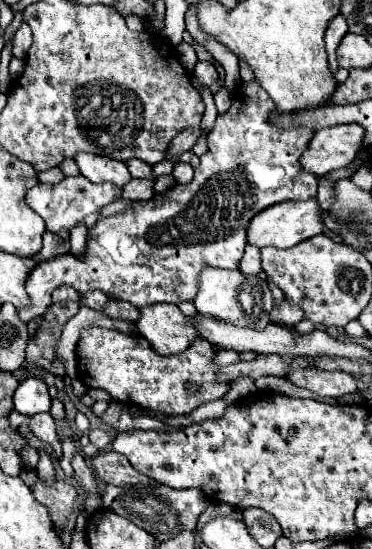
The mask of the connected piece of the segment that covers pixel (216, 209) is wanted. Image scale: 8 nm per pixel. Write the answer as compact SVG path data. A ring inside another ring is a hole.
M258 80L242 82L234 94L230 110L218 114L216 124L208 134L208 152L202 156L200 166L194 170L194 180L186 186L176 184L168 192L154 194L152 200L138 202L124 214L98 220L94 230L88 232L88 248L84 258L64 254L44 264L38 264L26 278L26 292L30 296L30 304L18 310L20 320L28 324L28 320L42 316L52 304L52 290L62 284L74 286L80 294L88 290L102 290L134 304L136 308L142 308L160 302L180 304L184 300L194 300L198 292L198 274L204 266L218 266L228 270L238 268L246 248L248 222L258 212L276 202L314 198L318 188L316 176L304 172L298 162L300 154L306 150L308 142L314 136L312 128L292 126L282 130L270 122L270 116L276 112L276 102L268 96L268 92L264 92L264 88L260 88Z

